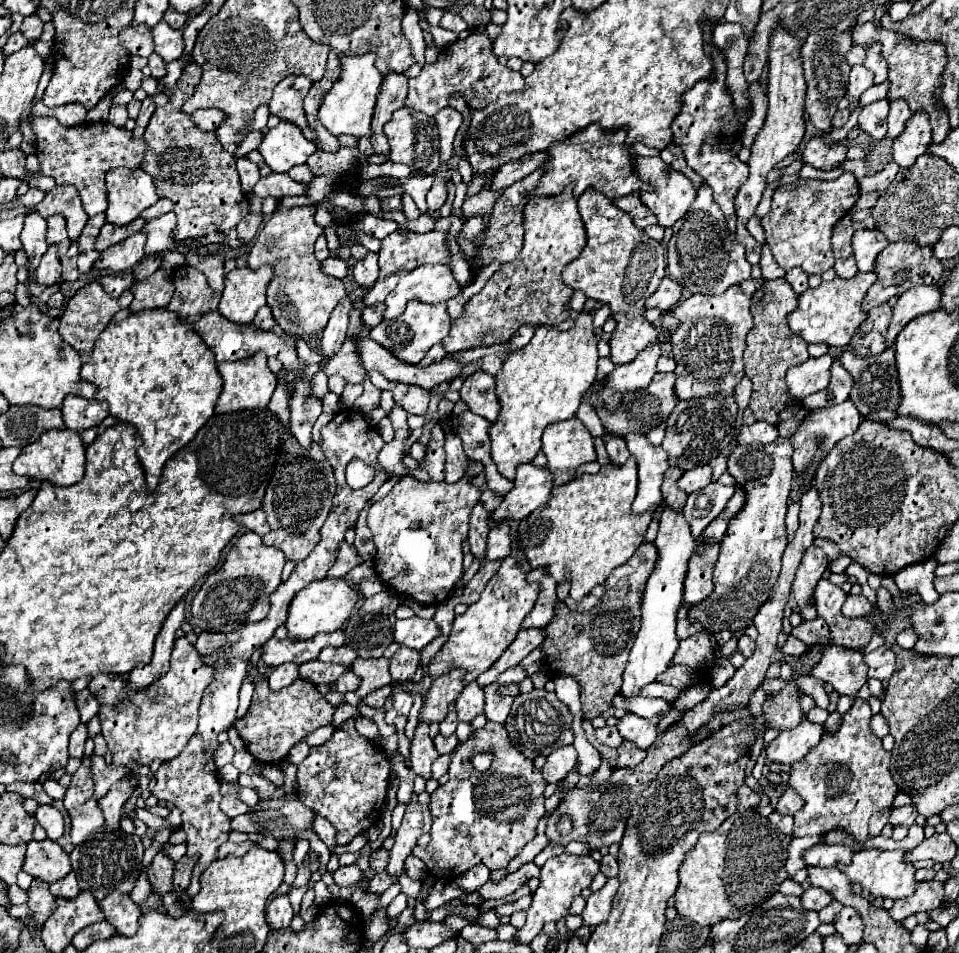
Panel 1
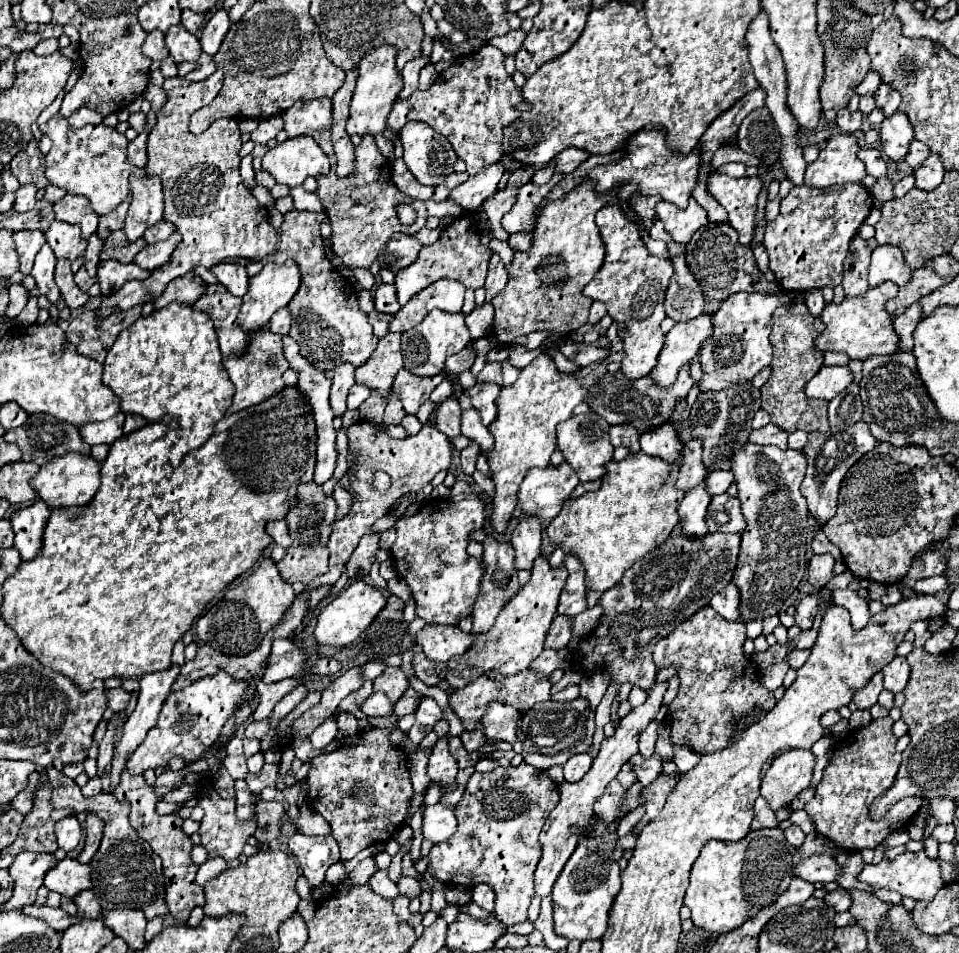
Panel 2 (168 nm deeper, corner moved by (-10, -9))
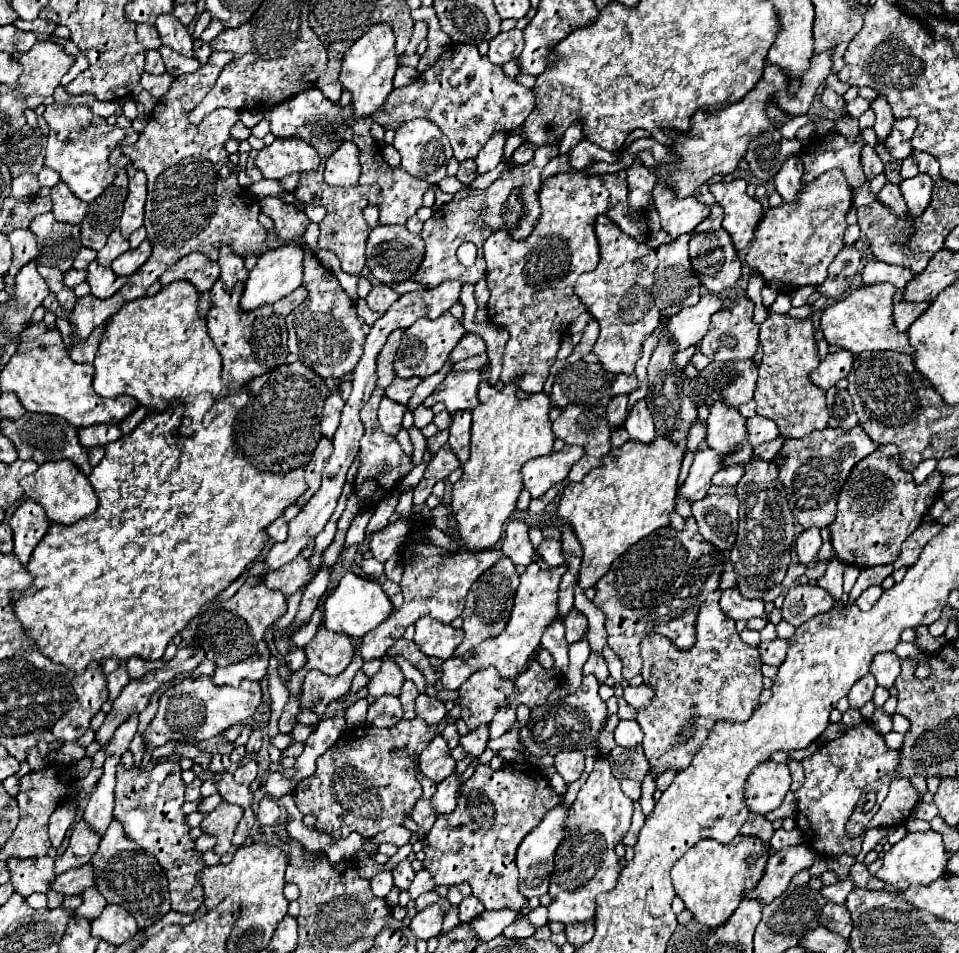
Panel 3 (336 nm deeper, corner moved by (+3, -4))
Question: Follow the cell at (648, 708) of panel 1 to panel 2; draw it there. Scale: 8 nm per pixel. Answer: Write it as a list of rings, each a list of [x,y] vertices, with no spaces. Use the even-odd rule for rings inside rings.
[[[664,719],[658,723],[658,741],[656,741],[656,753],[662,757],[662,761],[672,759],[672,743],[670,743],[670,723]]]

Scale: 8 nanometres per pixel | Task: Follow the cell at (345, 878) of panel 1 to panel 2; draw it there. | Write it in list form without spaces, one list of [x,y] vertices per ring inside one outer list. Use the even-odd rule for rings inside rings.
[[[376,871],[376,873],[370,877],[368,885],[372,887],[374,893],[382,895],[384,899],[394,899],[394,897],[398,895],[398,887],[396,887],[394,881],[388,879],[388,873],[386,873],[386,871]]]

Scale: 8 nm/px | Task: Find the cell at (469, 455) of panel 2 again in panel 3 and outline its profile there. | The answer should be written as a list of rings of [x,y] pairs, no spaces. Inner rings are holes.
[[[457,412],[451,424],[449,446],[457,454],[461,464],[467,462],[469,458],[469,442],[471,442],[471,412]]]

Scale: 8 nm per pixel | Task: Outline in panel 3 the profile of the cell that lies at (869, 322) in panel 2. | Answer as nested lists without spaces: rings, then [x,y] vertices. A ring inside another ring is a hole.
[[[873,284],[853,290],[845,300],[839,300],[823,310],[821,330],[829,344],[837,344],[853,354],[863,350],[895,350],[901,354],[913,354],[907,332],[899,332],[893,322],[893,296],[897,288],[893,284]]]

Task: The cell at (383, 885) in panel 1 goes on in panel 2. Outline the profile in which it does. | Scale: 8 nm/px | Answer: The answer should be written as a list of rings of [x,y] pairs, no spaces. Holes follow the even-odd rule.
[[[400,877],[398,879],[398,889],[400,889],[400,895],[406,895],[408,899],[414,899],[414,897],[418,897],[418,893],[422,891],[422,887],[420,887],[420,883],[416,881],[416,879],[412,879],[412,877]]]

